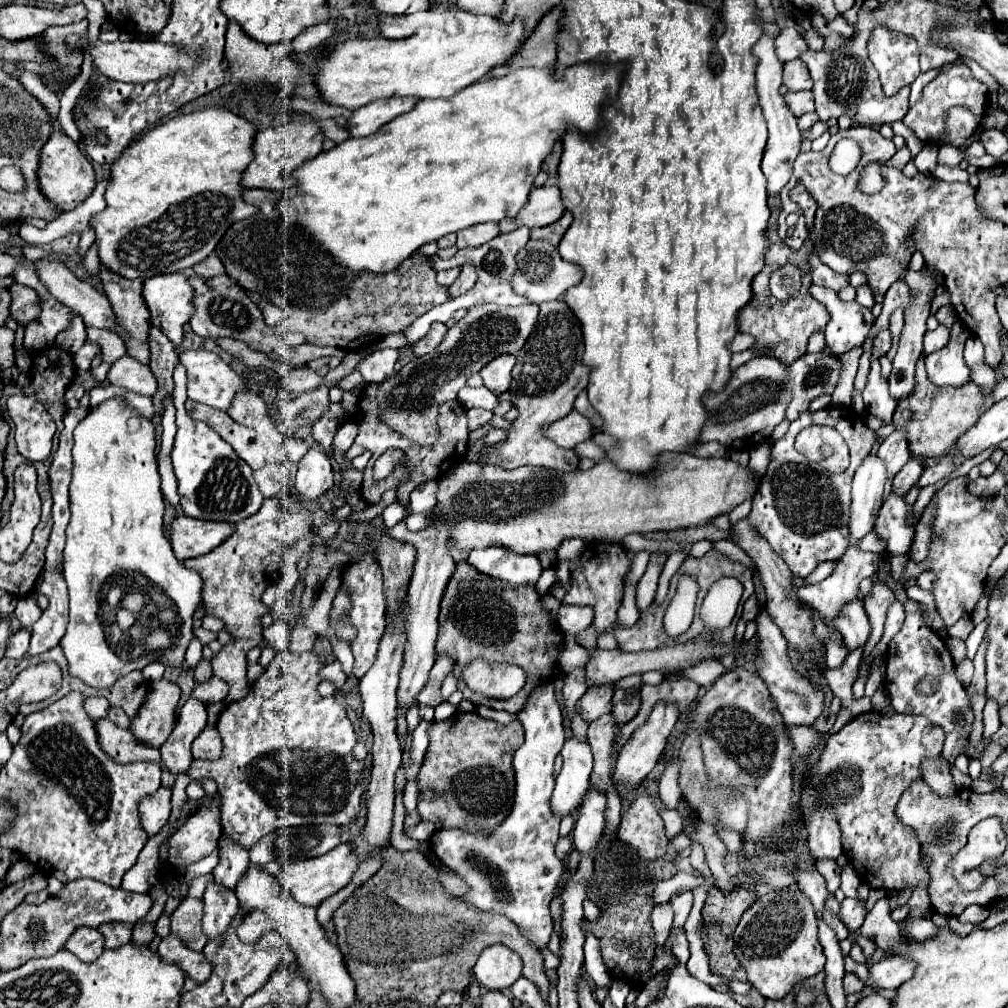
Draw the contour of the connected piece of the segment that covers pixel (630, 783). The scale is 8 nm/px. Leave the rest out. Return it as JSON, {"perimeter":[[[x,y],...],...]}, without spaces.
{"perimeter":[[[657,703],[647,719],[647,723],[629,739],[629,743],[619,751],[617,755],[617,763],[615,763],[615,773],[613,773],[613,781],[625,787],[639,787],[643,783],[643,779],[655,769],[659,757],[663,755],[665,747],[667,747],[667,739],[677,723],[679,711],[675,711],[675,707],[671,707],[671,703]]]}

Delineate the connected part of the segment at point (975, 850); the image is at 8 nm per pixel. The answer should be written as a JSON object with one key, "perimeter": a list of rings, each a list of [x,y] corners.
{"perimeter":[[[991,817],[985,823],[979,823],[973,829],[973,837],[969,837],[967,847],[959,851],[959,855],[951,861],[951,875],[957,879],[963,891],[973,891],[981,887],[985,875],[979,871],[983,861],[995,861],[1005,851],[1005,835],[999,819]]]}

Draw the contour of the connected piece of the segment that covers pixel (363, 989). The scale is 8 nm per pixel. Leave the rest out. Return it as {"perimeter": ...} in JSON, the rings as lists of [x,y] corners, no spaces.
{"perimeter":[[[389,847],[383,851],[381,859],[381,869],[365,885],[355,889],[347,897],[347,901],[333,913],[337,947],[341,949],[345,965],[357,983],[357,999],[363,1005],[375,1007],[379,1003],[389,1005],[409,999],[419,1005],[433,1007],[439,995],[445,991],[463,993],[469,985],[471,969],[479,953],[483,951],[483,947],[489,947],[493,943],[507,945],[523,959],[523,977],[533,981],[543,1001],[547,1001],[551,985],[543,969],[543,957],[539,951],[535,951],[535,947],[531,947],[531,943],[527,943],[527,939],[523,939],[521,931],[515,929],[509,919],[503,919],[501,915],[479,915],[477,911],[471,911],[471,907],[467,907],[459,897],[447,895],[437,879],[437,869],[419,851],[399,853]]]}

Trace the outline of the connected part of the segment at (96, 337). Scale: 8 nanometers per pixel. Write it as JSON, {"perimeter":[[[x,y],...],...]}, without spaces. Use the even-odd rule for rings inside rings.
{"perimeter":[[[87,327],[87,337],[89,337],[89,341],[95,341],[101,345],[105,363],[115,363],[117,359],[121,359],[125,355],[125,343],[121,341],[119,335],[111,333],[111,331]]]}

